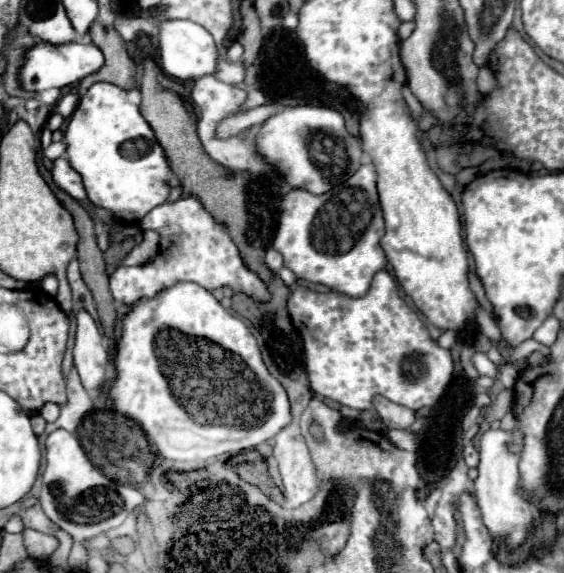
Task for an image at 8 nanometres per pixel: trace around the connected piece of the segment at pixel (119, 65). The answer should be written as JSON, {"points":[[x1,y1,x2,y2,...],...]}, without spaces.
{"points":[[93,23,89,35,93,43,103,51,105,65,79,83,79,97,83,97,87,89,97,81,107,81,121,89,135,89,135,63,127,53,123,37,113,27,103,27,101,23]]}

